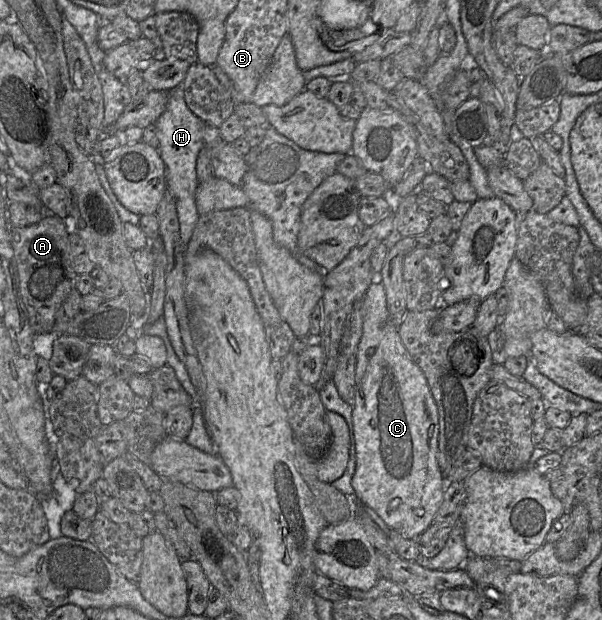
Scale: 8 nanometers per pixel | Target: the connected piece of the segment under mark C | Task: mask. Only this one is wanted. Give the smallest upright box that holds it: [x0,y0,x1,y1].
[352,271,447,539]

